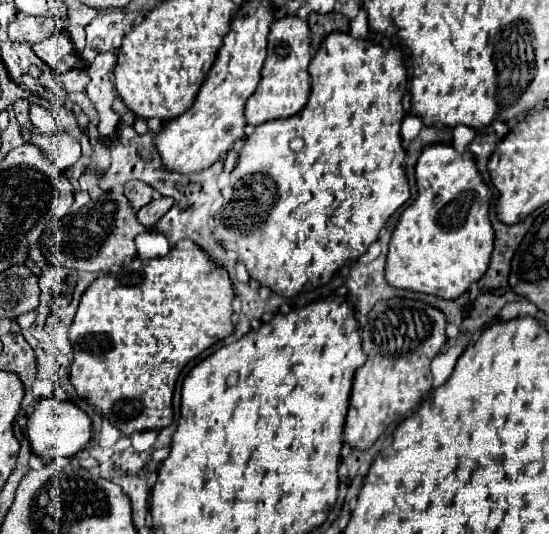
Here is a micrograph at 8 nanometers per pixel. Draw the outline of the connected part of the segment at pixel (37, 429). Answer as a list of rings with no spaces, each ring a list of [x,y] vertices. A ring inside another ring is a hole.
[[[60,395],[38,399],[34,411],[28,415],[26,423],[26,439],[32,451],[50,461],[54,457],[74,457],[80,449],[84,449],[92,439],[92,421],[90,417],[72,401],[62,399]]]

